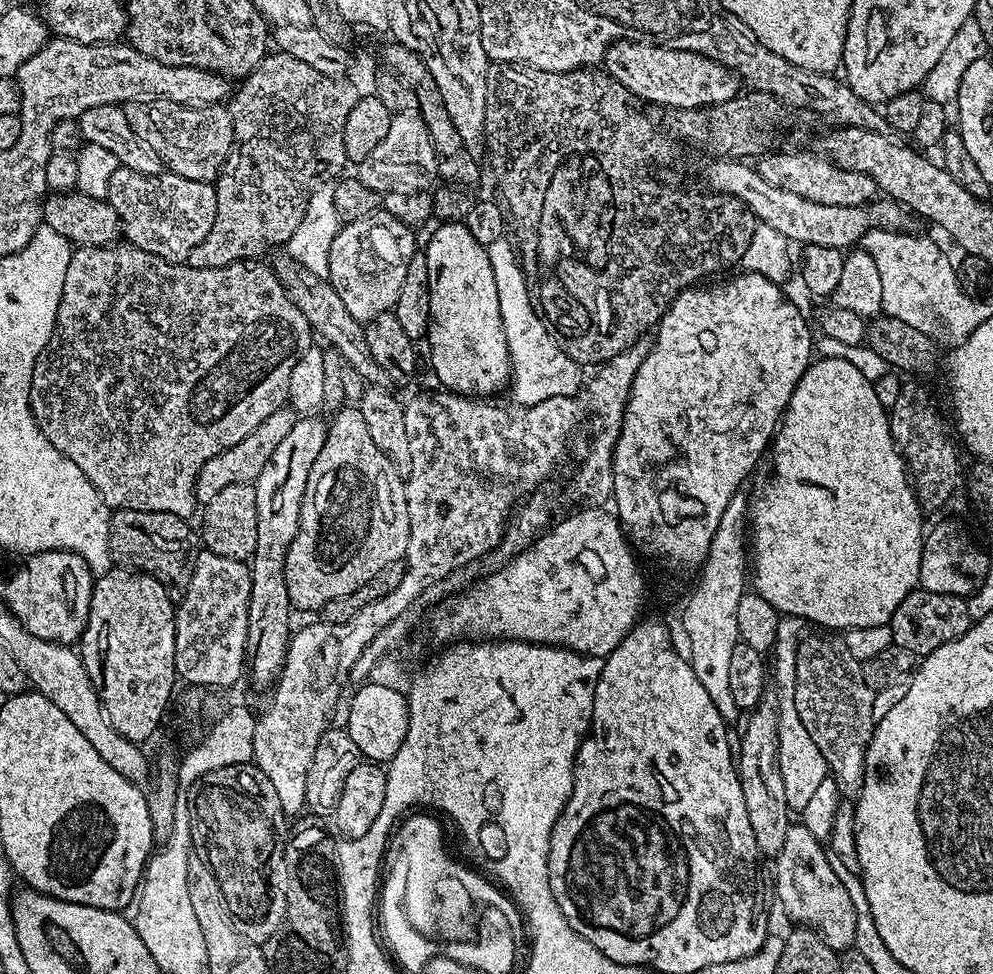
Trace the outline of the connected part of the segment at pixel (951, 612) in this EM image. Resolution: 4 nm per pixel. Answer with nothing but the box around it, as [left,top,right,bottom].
[890,590,973,658]

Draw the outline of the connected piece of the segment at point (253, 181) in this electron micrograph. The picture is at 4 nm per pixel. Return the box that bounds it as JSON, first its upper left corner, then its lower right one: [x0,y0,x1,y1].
[186,50,362,268]

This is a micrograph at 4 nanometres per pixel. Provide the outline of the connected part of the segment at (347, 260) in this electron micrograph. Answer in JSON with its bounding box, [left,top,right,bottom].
[326,210,418,322]

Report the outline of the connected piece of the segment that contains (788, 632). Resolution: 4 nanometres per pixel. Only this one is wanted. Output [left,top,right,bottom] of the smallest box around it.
[772,616,829,814]

